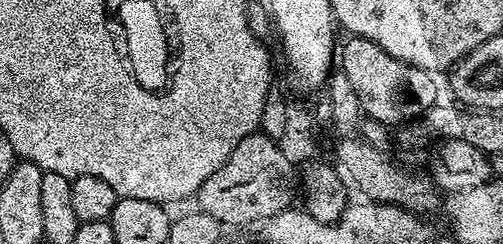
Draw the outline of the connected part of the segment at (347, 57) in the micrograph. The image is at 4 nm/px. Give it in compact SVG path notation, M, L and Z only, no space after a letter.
M348 36L345 41L338 48L338 68L346 74L346 78L350 78L354 94L358 94L360 111L365 117L387 126L407 125L437 103L437 77L433 73L410 66L398 58L390 58L390 54L386 54L378 42L370 42L370 38Z

